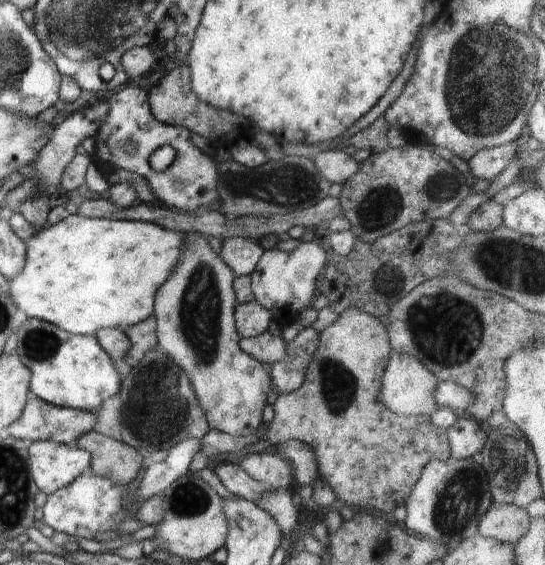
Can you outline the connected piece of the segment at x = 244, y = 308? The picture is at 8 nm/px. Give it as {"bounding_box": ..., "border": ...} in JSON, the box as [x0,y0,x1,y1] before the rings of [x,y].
{"bounding_box":[235,302,271,338],"border":[[[244,302],[235,307],[235,324],[241,338],[255,338],[268,331],[271,311],[258,302]]]}

